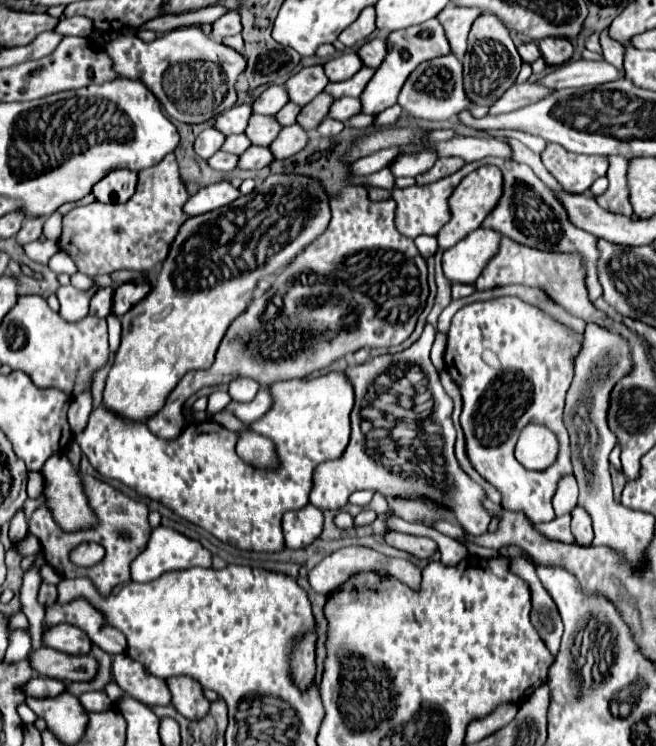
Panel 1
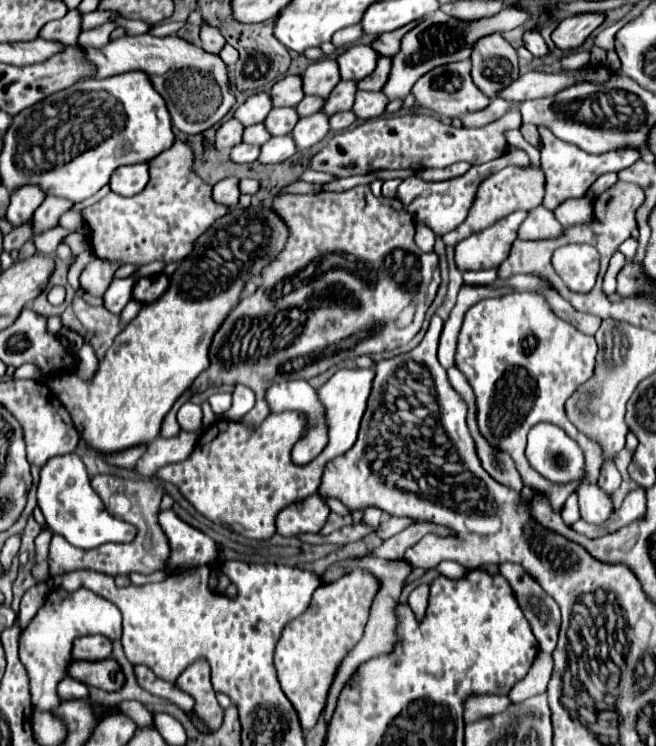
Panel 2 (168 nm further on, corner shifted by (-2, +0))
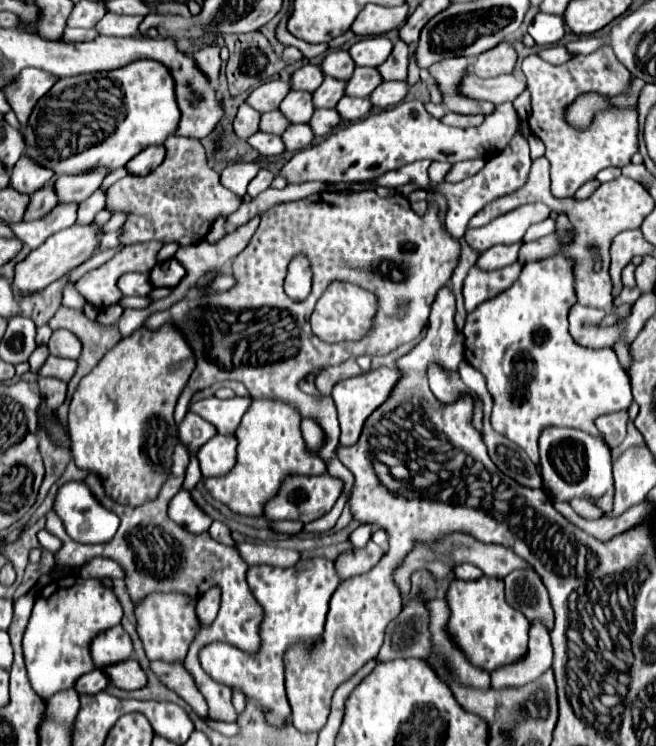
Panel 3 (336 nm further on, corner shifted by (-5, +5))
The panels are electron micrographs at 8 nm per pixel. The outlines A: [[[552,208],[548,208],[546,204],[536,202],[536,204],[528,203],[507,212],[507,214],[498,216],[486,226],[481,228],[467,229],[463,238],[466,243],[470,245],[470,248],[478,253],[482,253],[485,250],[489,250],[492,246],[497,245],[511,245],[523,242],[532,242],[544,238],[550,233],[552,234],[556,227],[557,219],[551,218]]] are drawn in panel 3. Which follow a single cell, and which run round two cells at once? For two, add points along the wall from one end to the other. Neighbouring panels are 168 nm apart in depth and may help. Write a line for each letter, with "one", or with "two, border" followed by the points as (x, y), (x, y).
A: two, border (549, 217), (532, 223), (523, 233), (522, 240)

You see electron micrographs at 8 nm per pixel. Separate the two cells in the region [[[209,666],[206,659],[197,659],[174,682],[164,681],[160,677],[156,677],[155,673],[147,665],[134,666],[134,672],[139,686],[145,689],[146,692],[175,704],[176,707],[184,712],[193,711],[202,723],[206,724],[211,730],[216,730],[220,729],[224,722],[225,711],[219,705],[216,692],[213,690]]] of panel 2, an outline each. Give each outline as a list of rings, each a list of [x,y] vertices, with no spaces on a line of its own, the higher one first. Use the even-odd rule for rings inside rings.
[[[197,659],[177,678],[175,684],[195,699],[192,711],[211,730],[220,729],[225,711],[219,705],[211,684],[211,673],[206,659]]]
[[[147,665],[134,666],[134,672],[139,686],[145,689],[146,692],[175,704],[184,712],[192,711],[194,708],[195,699],[191,695],[179,689],[175,682],[164,681],[160,677],[156,677]]]

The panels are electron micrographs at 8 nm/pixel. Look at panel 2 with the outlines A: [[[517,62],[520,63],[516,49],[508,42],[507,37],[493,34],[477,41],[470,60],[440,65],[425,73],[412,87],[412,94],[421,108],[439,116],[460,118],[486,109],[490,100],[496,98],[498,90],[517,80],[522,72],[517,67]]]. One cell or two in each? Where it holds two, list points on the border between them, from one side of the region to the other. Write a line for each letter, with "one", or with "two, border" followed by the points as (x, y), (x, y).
A: two, border (470, 60), (470, 77), (472, 82), (490, 99)

